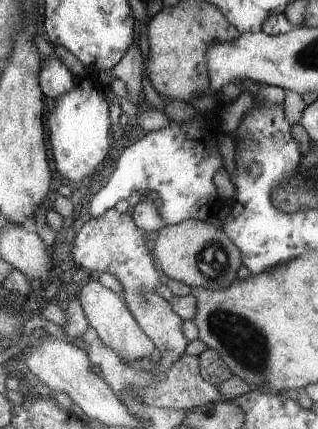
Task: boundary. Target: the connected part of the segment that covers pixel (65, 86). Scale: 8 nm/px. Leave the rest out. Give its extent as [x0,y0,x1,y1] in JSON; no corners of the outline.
[39,53,76,100]

